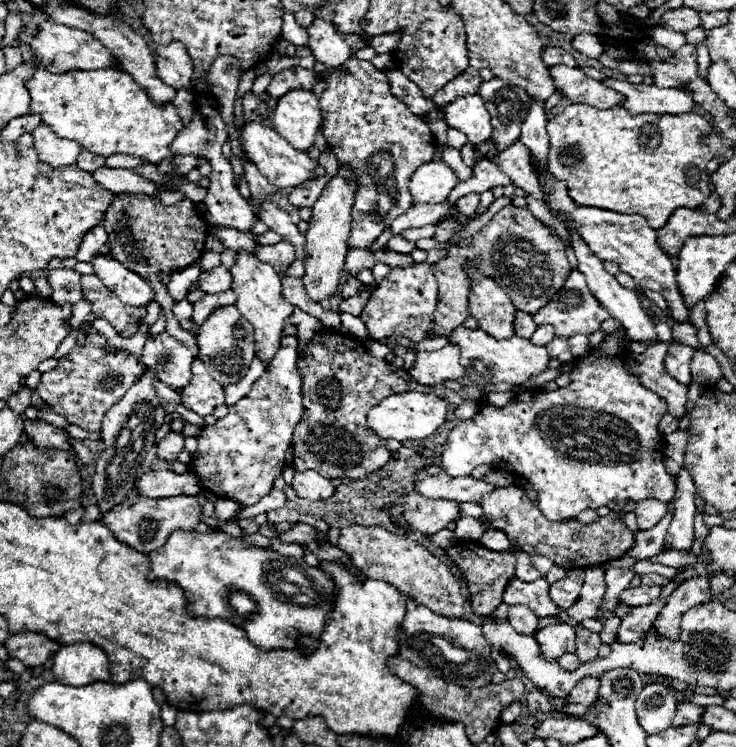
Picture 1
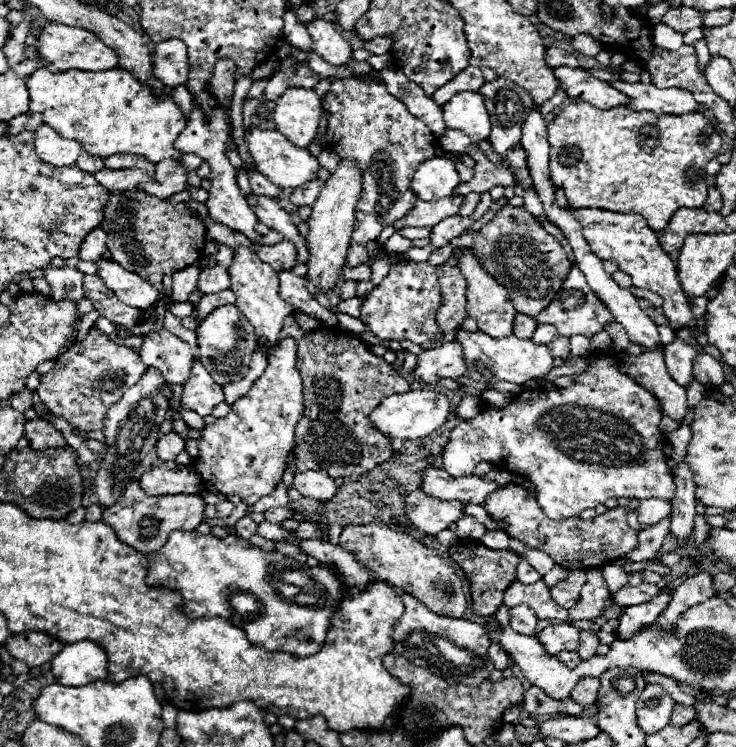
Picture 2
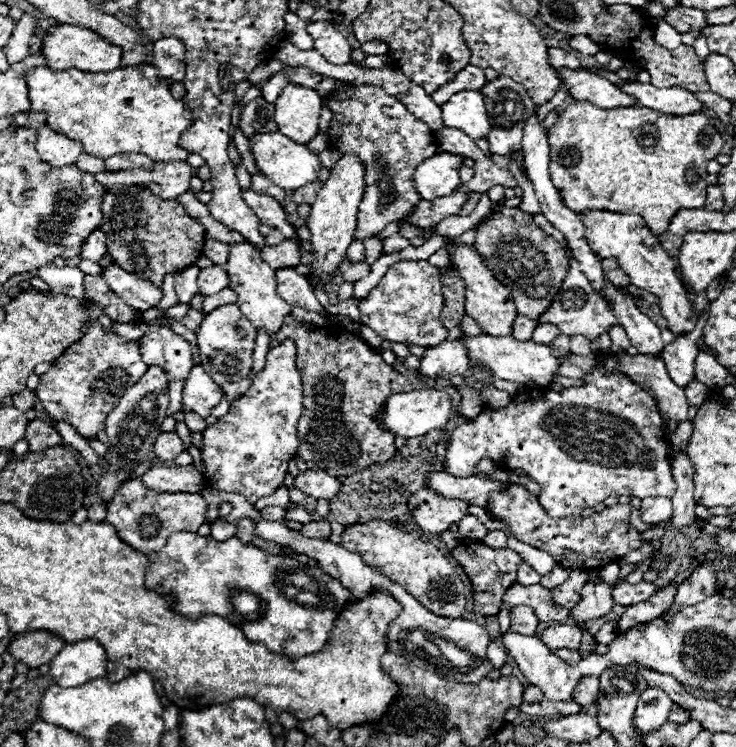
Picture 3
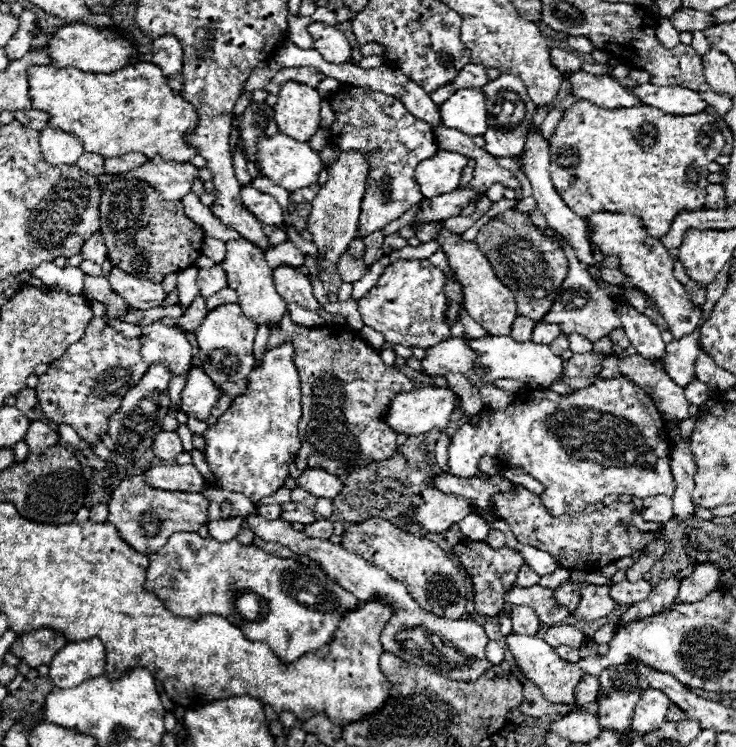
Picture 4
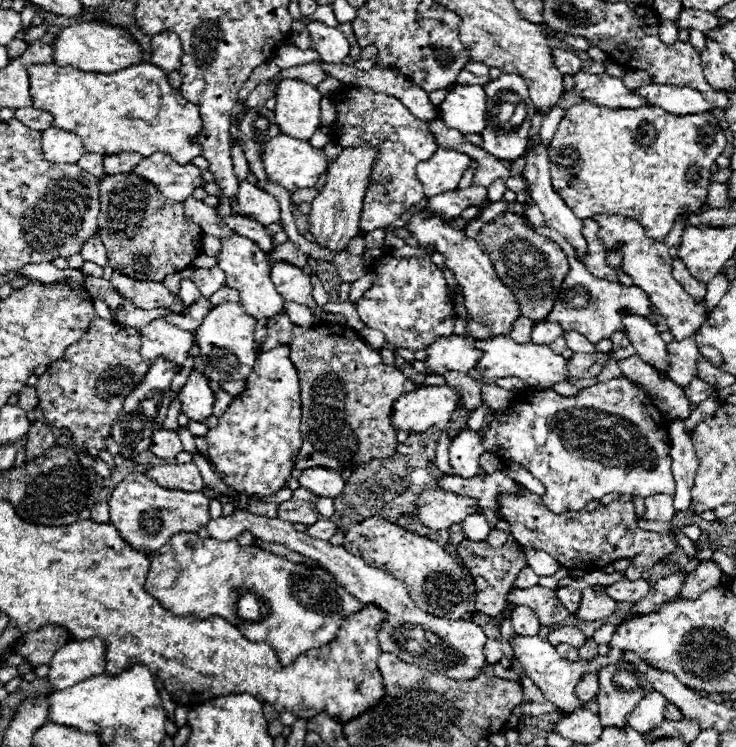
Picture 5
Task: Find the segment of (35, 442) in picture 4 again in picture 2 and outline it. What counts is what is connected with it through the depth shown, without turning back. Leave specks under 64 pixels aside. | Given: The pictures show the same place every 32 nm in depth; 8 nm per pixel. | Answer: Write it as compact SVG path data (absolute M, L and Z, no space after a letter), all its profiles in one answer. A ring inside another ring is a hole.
M26 420L26 438L34 450L44 448L68 448L60 430L56 430L46 420Z

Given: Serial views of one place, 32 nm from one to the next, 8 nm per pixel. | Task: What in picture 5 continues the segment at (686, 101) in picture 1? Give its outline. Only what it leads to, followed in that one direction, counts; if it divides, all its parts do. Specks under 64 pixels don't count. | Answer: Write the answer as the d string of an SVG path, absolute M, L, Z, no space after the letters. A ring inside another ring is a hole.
M644 84L634 92L646 98L650 106L662 108L670 114L702 114L708 110L714 110L714 106L706 102L698 90L692 90L686 86Z

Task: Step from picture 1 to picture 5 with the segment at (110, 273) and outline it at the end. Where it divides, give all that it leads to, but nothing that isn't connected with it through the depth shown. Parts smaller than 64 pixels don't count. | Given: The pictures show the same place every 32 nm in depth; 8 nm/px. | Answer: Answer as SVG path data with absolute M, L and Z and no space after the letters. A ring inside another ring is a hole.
M114 272L110 284L114 286L114 290L130 300L136 308L142 308L142 310L148 310L148 308L172 308L180 314L186 314L188 312L188 306L184 306L180 302L180 298L172 298L172 294L166 290L166 286L162 282L150 282L150 280L134 280L126 274L120 274L120 272Z

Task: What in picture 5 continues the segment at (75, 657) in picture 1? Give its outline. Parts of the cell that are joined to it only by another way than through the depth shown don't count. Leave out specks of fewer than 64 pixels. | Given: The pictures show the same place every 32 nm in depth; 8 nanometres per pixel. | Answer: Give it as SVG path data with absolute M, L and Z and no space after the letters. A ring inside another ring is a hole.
M100 638L74 640L62 646L50 660L48 680L54 688L68 688L104 674L104 642Z

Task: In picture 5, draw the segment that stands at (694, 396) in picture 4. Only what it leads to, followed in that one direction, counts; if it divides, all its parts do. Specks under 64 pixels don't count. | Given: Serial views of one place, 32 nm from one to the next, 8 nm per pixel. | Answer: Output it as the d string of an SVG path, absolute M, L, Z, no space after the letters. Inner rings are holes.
M690 382L684 388L685 394L692 404L700 404L702 400L706 400L710 396L710 388L702 382Z

